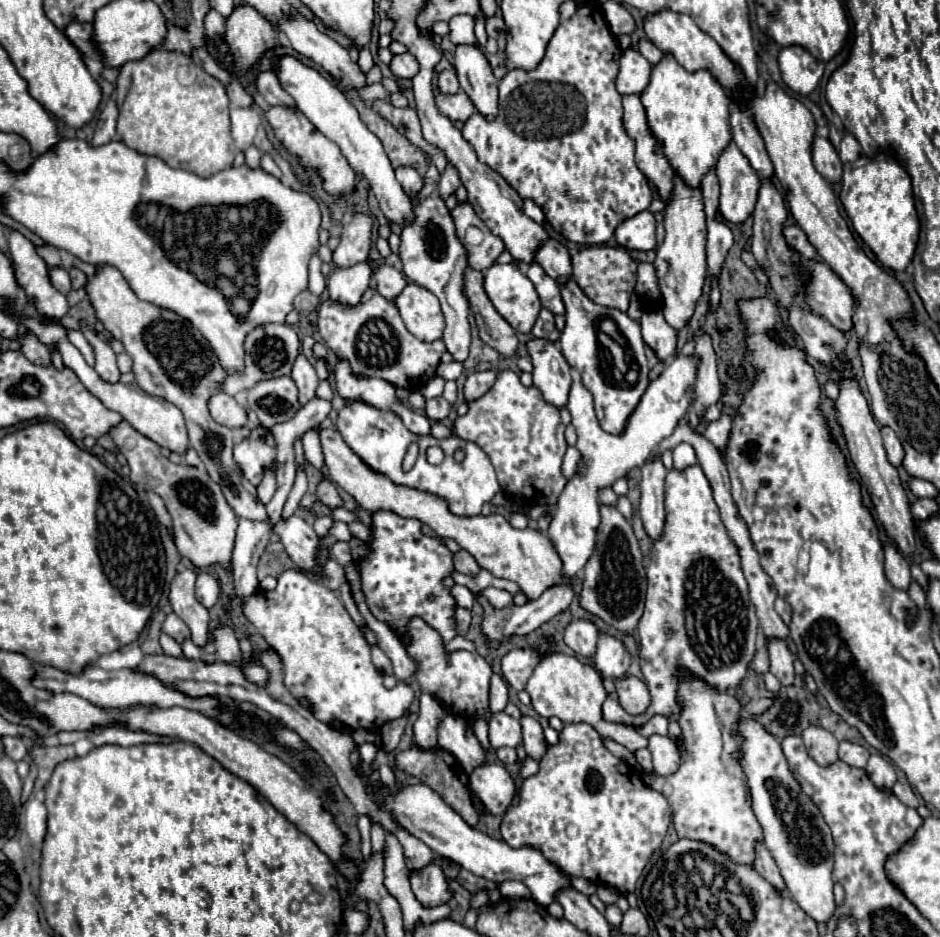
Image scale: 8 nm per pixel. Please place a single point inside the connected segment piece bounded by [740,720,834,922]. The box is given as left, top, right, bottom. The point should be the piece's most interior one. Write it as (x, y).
(795, 833)

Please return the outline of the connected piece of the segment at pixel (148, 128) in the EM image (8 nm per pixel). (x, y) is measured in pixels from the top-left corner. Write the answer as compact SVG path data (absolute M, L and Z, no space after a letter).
M152 50L142 60L128 62L120 68L120 76L116 82L114 98L118 102L118 132L122 142L142 154L158 156L166 160L172 168L182 168L194 172L198 176L212 176L232 166L234 162L234 140L230 134L230 100L226 94L226 86L214 76L206 74L198 62L182 52L170 50Z

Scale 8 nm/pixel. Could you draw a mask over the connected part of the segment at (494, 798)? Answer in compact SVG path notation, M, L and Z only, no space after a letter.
M486 764L470 774L472 792L486 804L490 814L504 814L516 796L516 784L502 764Z

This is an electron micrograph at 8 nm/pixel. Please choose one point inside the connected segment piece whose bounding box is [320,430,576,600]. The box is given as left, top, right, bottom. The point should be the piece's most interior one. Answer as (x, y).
(526, 557)

